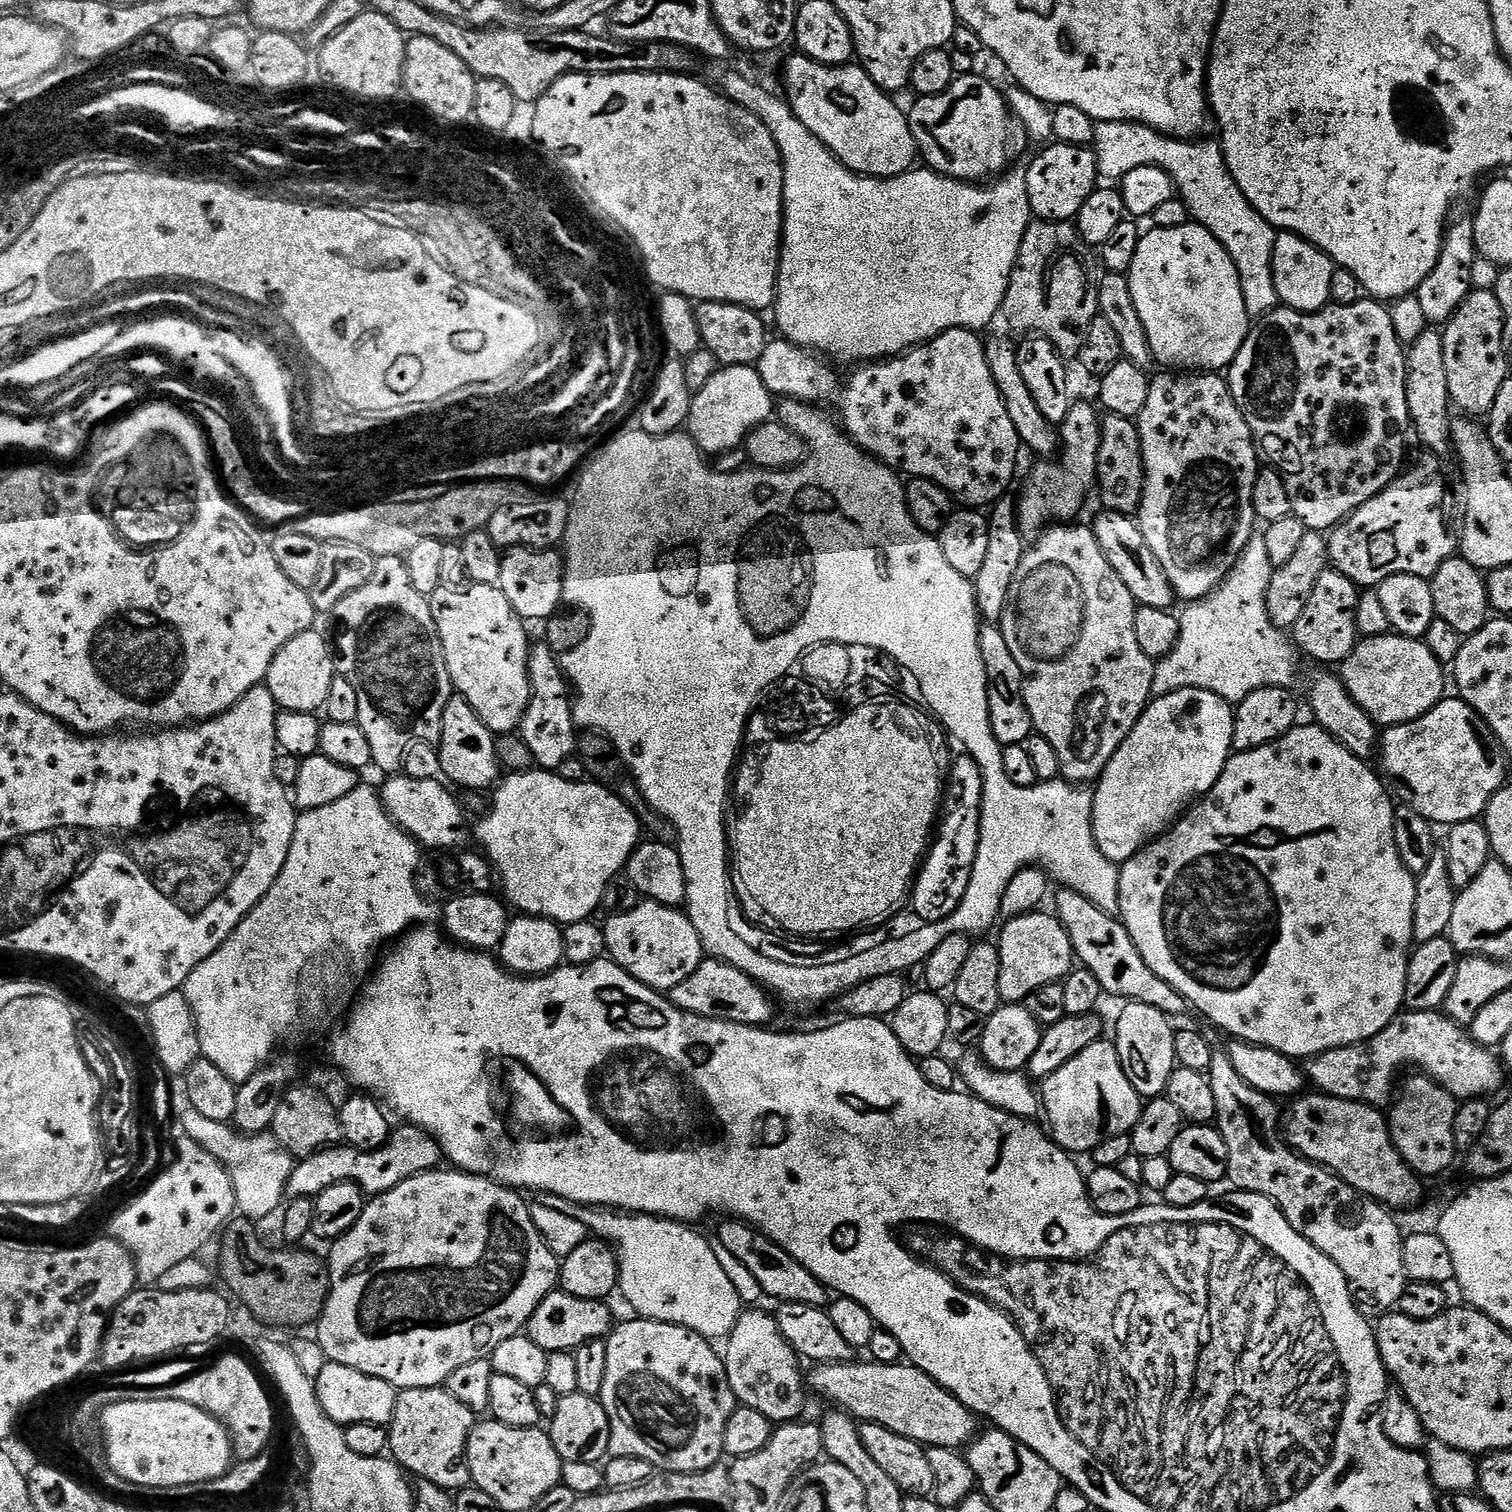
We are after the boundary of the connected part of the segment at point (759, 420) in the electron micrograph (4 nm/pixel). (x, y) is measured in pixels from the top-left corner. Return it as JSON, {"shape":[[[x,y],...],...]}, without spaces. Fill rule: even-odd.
{"shape":[[[729,364],[721,367],[706,386],[695,389],[686,425],[691,443],[696,444],[712,458],[724,452],[733,452],[747,441],[749,434],[760,424],[769,423],[774,416],[774,397],[762,382],[755,367]]]}

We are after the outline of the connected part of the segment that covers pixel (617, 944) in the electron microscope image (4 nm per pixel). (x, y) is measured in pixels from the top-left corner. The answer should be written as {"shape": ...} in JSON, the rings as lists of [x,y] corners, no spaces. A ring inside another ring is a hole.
{"shape":[[[645,899],[634,910],[618,912],[609,915],[607,919],[608,921],[603,921],[602,927],[608,946],[607,955],[612,963],[638,978],[638,982],[655,988],[658,992],[671,993],[674,986],[686,982],[686,978],[690,978],[690,974],[694,974],[694,970],[698,970],[700,963],[706,959],[704,944],[700,941],[694,922],[689,918],[687,911],[679,907],[657,904],[655,900]]]}

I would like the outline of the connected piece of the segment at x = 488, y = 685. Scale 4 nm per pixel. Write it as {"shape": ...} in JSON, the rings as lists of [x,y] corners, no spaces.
{"shape":[[[472,584],[465,592],[452,591],[456,590],[433,592],[430,603],[453,689],[470,702],[478,718],[494,734],[515,733],[532,697],[525,621],[516,615],[499,586]]]}

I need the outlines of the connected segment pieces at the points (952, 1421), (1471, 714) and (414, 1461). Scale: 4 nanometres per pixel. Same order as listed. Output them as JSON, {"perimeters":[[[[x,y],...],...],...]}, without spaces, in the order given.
{"perimeters":[[[[867,1362],[860,1364],[821,1364],[813,1367],[810,1372],[810,1388],[820,1396],[833,1400],[837,1409],[843,1410],[849,1416],[860,1422],[886,1426],[894,1430],[894,1434],[902,1434],[914,1442],[923,1444],[928,1448],[954,1448],[963,1449],[977,1435],[977,1417],[954,1394],[950,1394],[939,1384],[934,1382],[921,1368],[913,1368],[911,1363],[877,1364]]],[[[1445,698],[1441,700],[1440,703],[1433,706],[1425,716],[1417,720],[1385,727],[1382,732],[1382,743],[1378,749],[1378,764],[1384,767],[1385,773],[1383,772],[1383,775],[1387,777],[1389,781],[1391,781],[1390,779],[1401,780],[1401,782],[1408,787],[1407,803],[1433,826],[1439,826],[1439,824],[1451,826],[1458,822],[1466,822],[1467,820],[1480,820],[1481,817],[1483,817],[1486,806],[1490,802],[1490,798],[1494,798],[1496,791],[1499,788],[1503,788],[1506,783],[1506,777],[1504,777],[1504,775],[1508,772],[1507,763],[1509,764],[1509,761],[1505,757],[1504,749],[1501,748],[1499,740],[1497,740],[1494,733],[1492,733],[1492,727],[1490,727],[1488,722],[1483,720],[1467,702],[1459,698],[1453,698],[1453,700],[1451,700],[1451,698]]],[[[447,1387],[438,1388],[405,1388],[397,1395],[396,1409],[394,1410],[394,1418],[390,1425],[388,1433],[388,1447],[390,1449],[391,1459],[395,1460],[405,1473],[411,1474],[417,1481],[425,1480],[439,1488],[447,1488],[449,1492],[455,1494],[472,1484],[472,1475],[470,1474],[470,1466],[468,1465],[468,1439],[472,1433],[472,1428],[478,1422],[477,1413],[470,1411],[466,1406],[462,1406],[462,1402],[458,1402],[458,1398],[454,1398],[454,1394],[450,1394]]]]}

